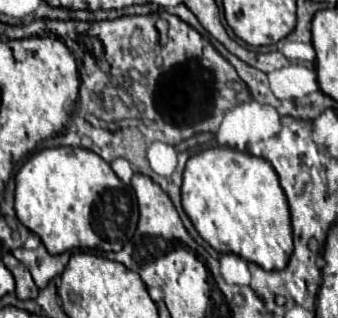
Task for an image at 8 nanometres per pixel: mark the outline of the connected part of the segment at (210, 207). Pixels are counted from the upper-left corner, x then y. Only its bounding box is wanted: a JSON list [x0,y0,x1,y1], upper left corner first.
[182,147,292,269]

